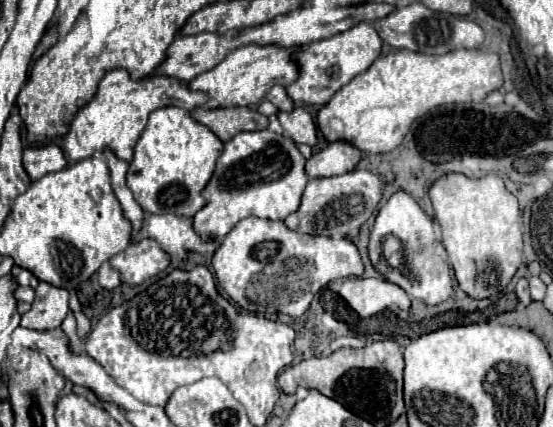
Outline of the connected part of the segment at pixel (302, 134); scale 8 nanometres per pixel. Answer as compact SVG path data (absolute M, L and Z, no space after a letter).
M295 107L293 111L279 111L277 117L281 127L293 141L307 143L307 145L317 143L317 127L311 115L303 107Z

